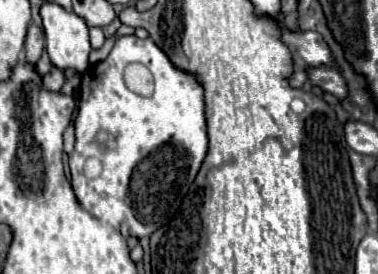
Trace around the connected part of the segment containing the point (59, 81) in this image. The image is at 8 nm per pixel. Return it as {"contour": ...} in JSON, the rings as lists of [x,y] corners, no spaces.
{"contour":[[[53,67],[45,77],[43,77],[43,87],[49,91],[59,91],[65,83],[65,73],[57,67]]]}

